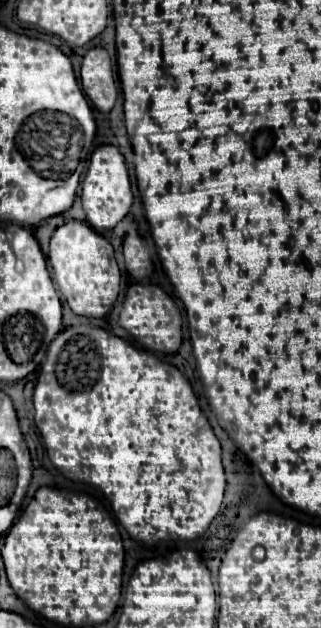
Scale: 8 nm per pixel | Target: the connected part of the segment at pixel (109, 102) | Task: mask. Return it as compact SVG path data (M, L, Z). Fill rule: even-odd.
M93 47L83 57L80 70L81 84L84 94L90 98L96 110L110 112L118 90L114 82L111 58L102 47Z

